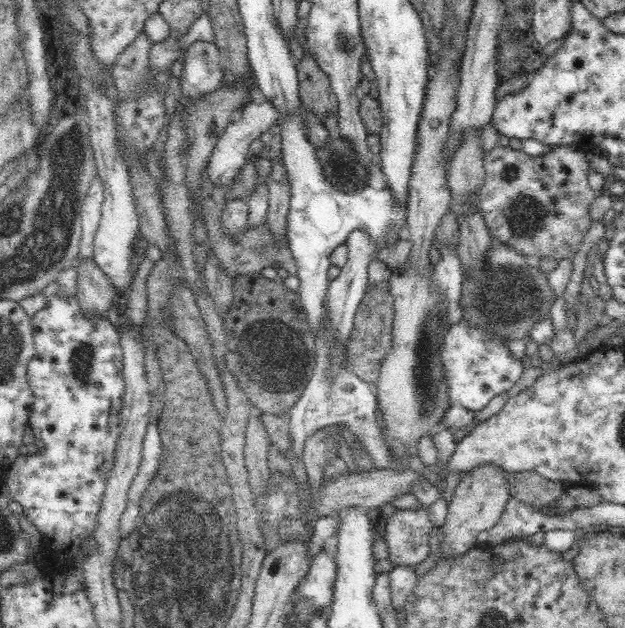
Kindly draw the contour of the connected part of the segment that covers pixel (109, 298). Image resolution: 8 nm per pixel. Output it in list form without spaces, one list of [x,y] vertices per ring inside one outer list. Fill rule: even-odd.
[[[82,260],[78,268],[78,280],[76,281],[76,298],[79,306],[88,317],[107,317],[108,311],[114,306],[113,298],[116,288],[110,278],[90,260]]]

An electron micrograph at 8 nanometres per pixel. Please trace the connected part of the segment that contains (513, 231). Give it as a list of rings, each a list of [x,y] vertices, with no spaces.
[[[572,143],[552,146],[550,152],[537,157],[509,146],[495,146],[483,155],[485,178],[478,192],[478,206],[493,240],[512,246],[526,257],[554,258],[558,262],[574,257],[592,226],[589,206],[596,196],[589,185],[590,166],[585,152],[580,152],[576,143]]]

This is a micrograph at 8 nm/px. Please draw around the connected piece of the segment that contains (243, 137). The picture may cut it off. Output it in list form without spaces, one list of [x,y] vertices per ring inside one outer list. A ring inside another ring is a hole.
[[[268,99],[261,103],[248,102],[241,108],[239,115],[224,129],[224,132],[217,140],[206,168],[206,175],[214,185],[225,185],[231,183],[238,175],[238,171],[244,166],[250,157],[250,144],[260,134],[266,132],[271,126],[277,125],[280,120],[280,113],[276,106],[272,105]]]

